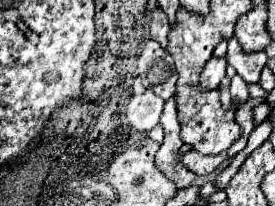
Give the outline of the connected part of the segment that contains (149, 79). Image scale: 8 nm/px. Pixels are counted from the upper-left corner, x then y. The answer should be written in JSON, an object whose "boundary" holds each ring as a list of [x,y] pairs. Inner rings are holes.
{"boundary":[[[147,40],[139,56],[139,76],[143,86],[151,88],[159,98],[169,100],[175,94],[177,70],[173,58],[153,40]]]}

